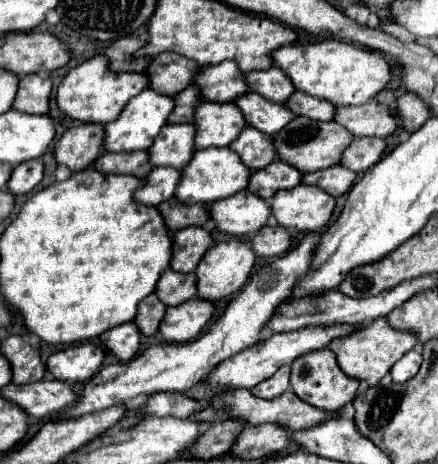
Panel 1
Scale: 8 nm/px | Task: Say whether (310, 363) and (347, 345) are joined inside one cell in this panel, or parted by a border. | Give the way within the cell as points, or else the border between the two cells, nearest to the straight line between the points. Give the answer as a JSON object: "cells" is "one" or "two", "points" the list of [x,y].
{"cells":"two","points":[[328,347],[336,355],[342,372],[359,381]]}

